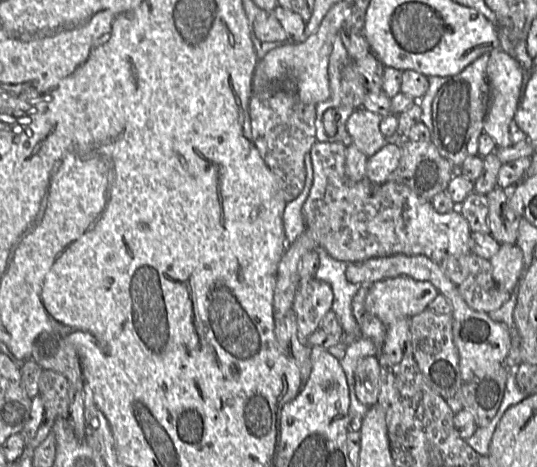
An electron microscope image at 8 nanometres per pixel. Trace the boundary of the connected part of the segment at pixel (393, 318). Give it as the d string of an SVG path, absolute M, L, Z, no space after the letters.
M408 276L386 278L368 287L365 311L389 327L400 318L411 318L424 311L438 294L428 281Z

